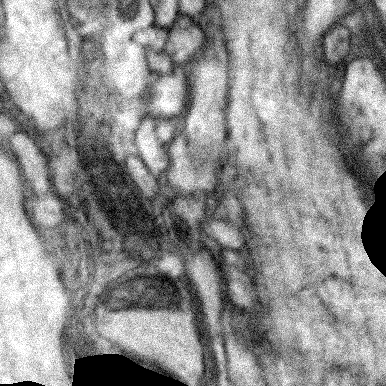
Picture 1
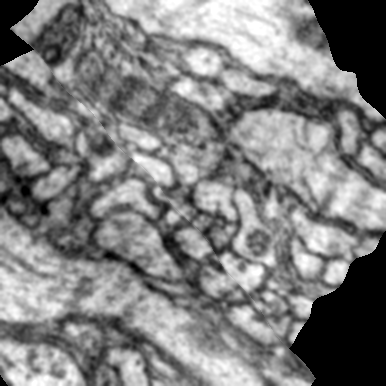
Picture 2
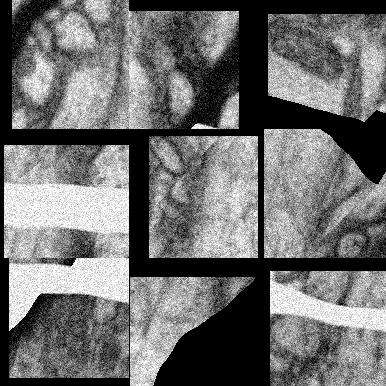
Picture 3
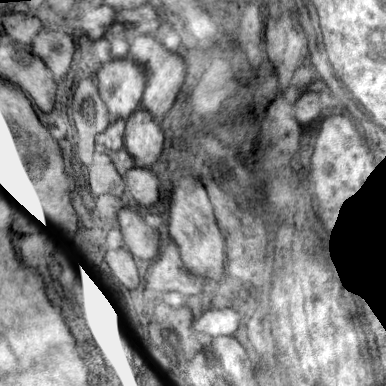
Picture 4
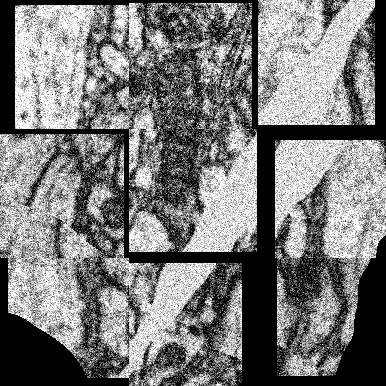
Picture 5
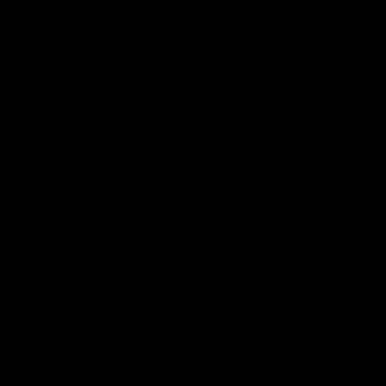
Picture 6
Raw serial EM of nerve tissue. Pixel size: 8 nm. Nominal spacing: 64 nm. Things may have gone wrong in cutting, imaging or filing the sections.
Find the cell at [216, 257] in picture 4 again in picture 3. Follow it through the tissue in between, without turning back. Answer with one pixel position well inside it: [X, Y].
[91, 91]

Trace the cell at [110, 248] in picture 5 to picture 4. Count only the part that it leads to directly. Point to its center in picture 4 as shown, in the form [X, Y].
[124, 162]

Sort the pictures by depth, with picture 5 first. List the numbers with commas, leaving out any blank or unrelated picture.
5, 3, 1, 2, 4

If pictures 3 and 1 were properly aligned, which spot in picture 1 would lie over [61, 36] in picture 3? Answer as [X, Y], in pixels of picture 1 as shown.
[175, 53]

